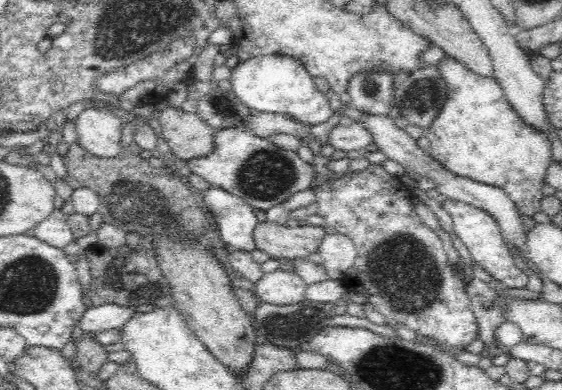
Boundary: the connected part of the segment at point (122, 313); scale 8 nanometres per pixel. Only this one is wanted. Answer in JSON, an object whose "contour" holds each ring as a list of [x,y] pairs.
{"contour":[[[101,305],[101,307],[91,307],[86,309],[81,321],[79,320],[79,328],[83,332],[97,334],[101,331],[109,331],[111,329],[123,329],[133,317],[137,317],[138,312],[119,305]]]}

